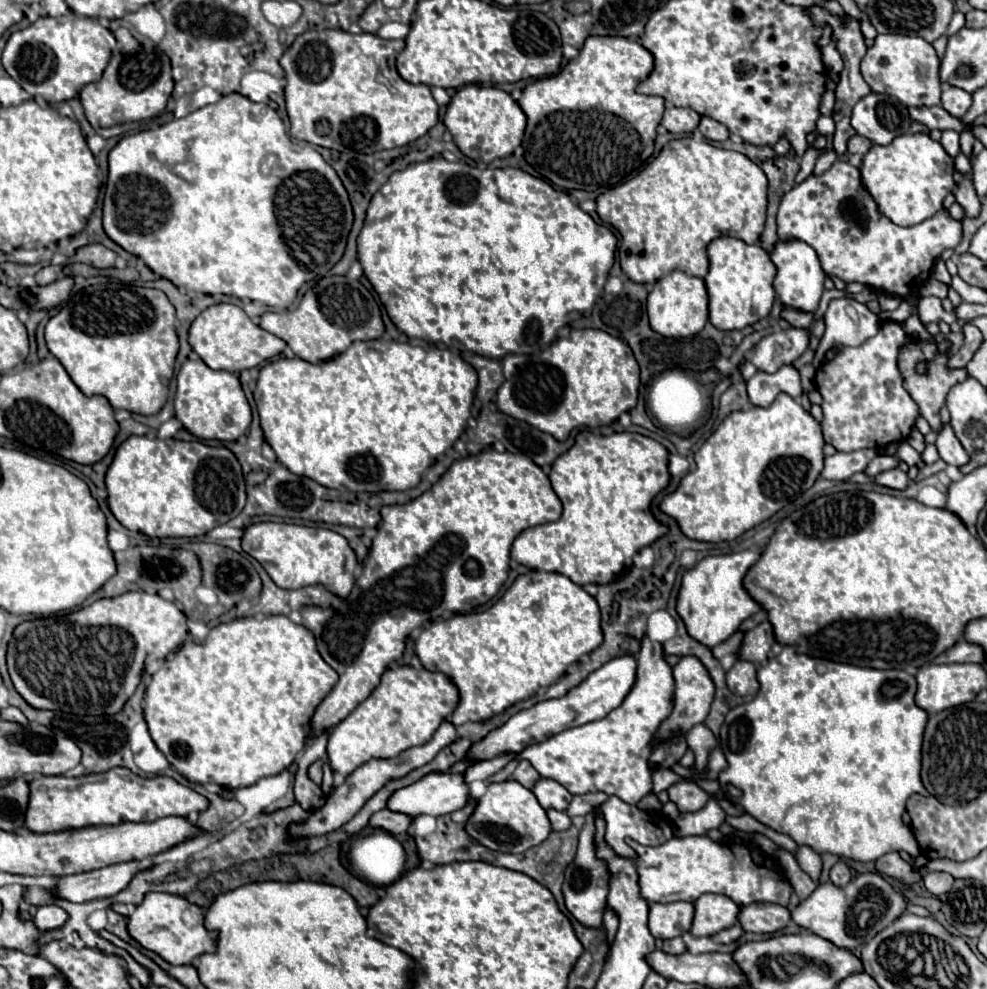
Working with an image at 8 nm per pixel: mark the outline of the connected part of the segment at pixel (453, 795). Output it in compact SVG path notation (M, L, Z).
M427 774L421 780L405 786L405 788L395 790L387 798L387 810L401 812L401 814L411 816L411 818L417 818L417 816L423 816L423 814L439 818L439 816L445 816L449 812L455 812L455 810L463 808L467 798L469 798L469 788L463 782L461 774Z

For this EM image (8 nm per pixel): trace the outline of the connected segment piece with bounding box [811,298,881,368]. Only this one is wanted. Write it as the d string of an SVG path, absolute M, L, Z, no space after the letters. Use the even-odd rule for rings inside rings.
M837 298L829 302L825 312L825 334L821 336L819 348L815 350L813 366L819 368L823 362L831 360L839 348L859 346L867 338L879 332L881 318L873 314L865 304L853 298Z

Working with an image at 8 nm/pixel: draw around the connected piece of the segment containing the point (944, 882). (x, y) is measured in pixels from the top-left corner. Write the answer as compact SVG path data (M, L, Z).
M929 872L925 878L925 888L933 894L933 896L939 896L939 894L945 894L953 888L953 882L955 878L951 874L945 874L945 872Z

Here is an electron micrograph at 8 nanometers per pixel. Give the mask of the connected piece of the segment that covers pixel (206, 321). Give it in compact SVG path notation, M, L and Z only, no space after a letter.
M215 304L203 310L189 328L189 344L209 368L227 370L227 372L241 372L259 366L261 362L279 356L285 348L285 342L281 338L257 326L235 304Z

